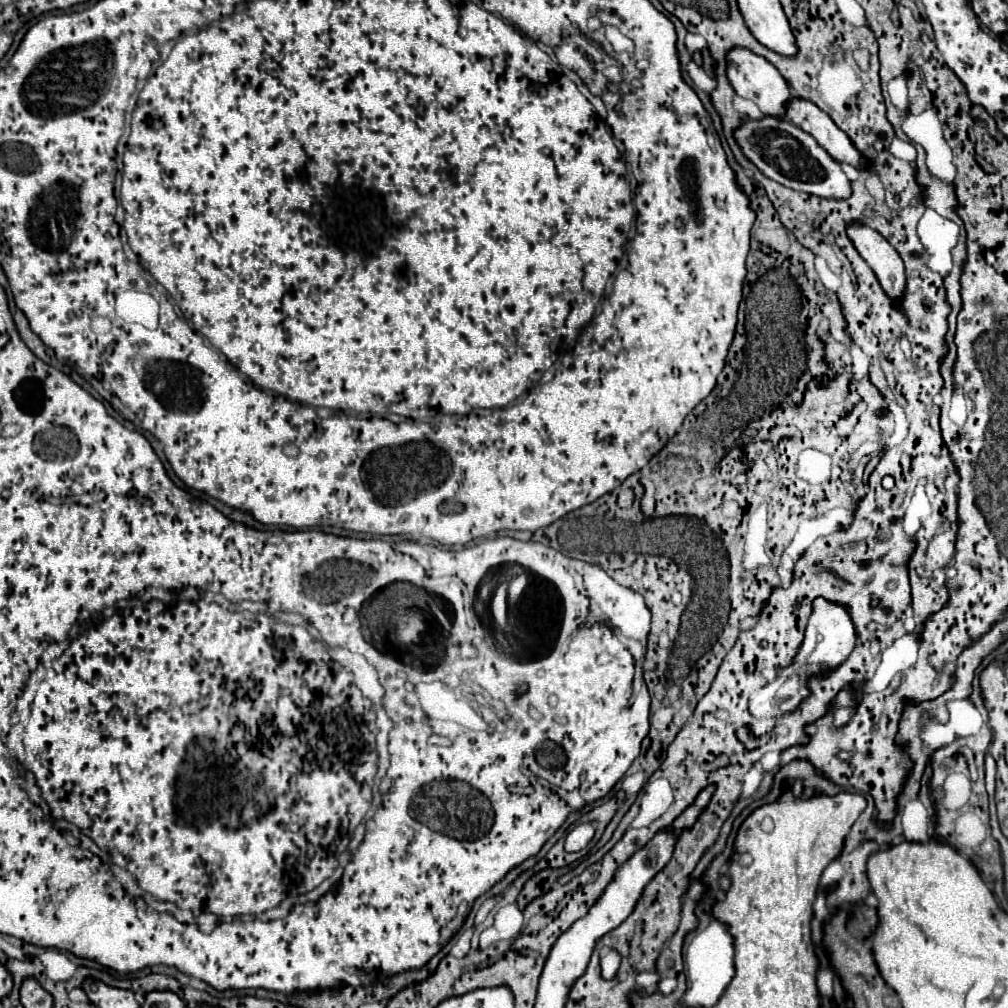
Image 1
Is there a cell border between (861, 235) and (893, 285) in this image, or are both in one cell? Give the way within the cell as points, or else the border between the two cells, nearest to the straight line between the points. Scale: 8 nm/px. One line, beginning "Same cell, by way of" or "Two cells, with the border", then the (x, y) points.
Same cell, by way of (900, 279)

